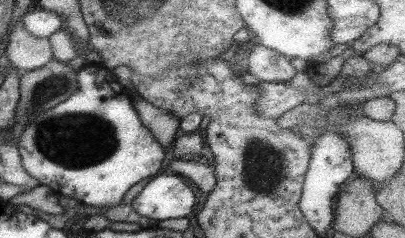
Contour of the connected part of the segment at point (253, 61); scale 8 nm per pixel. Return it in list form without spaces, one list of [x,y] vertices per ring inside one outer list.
[[[260,44],[253,46],[255,48],[249,48],[249,56],[247,56],[247,61],[244,63],[247,73],[263,82],[289,81],[296,73],[288,58],[282,54]]]

